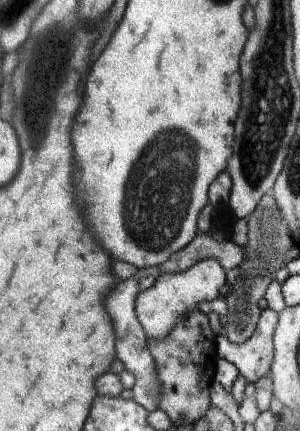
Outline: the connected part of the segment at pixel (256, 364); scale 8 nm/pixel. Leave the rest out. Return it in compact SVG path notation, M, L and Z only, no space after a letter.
M270 308L261 311L256 329L242 345L230 348L226 340L219 339L219 354L238 369L248 382L255 383L269 372L273 360L273 335L278 323L278 314Z

